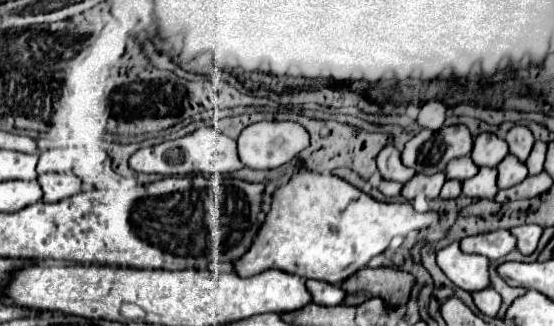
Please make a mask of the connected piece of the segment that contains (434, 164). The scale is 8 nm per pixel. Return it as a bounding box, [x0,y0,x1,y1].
[402,124,472,174]

